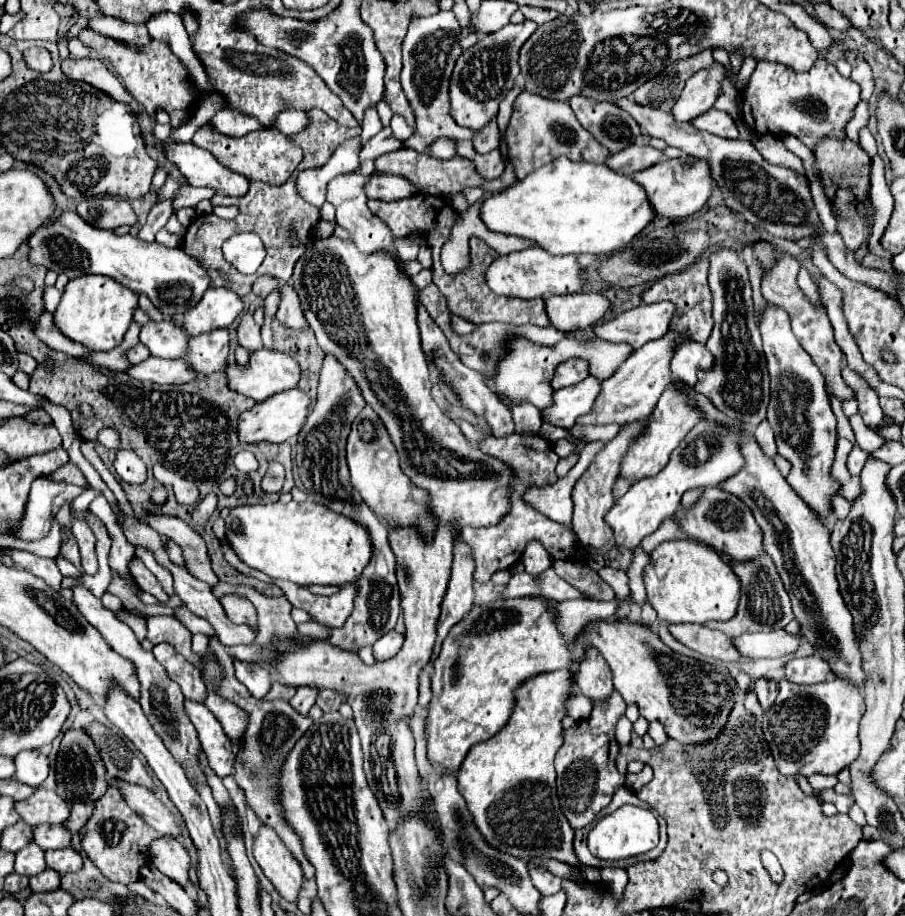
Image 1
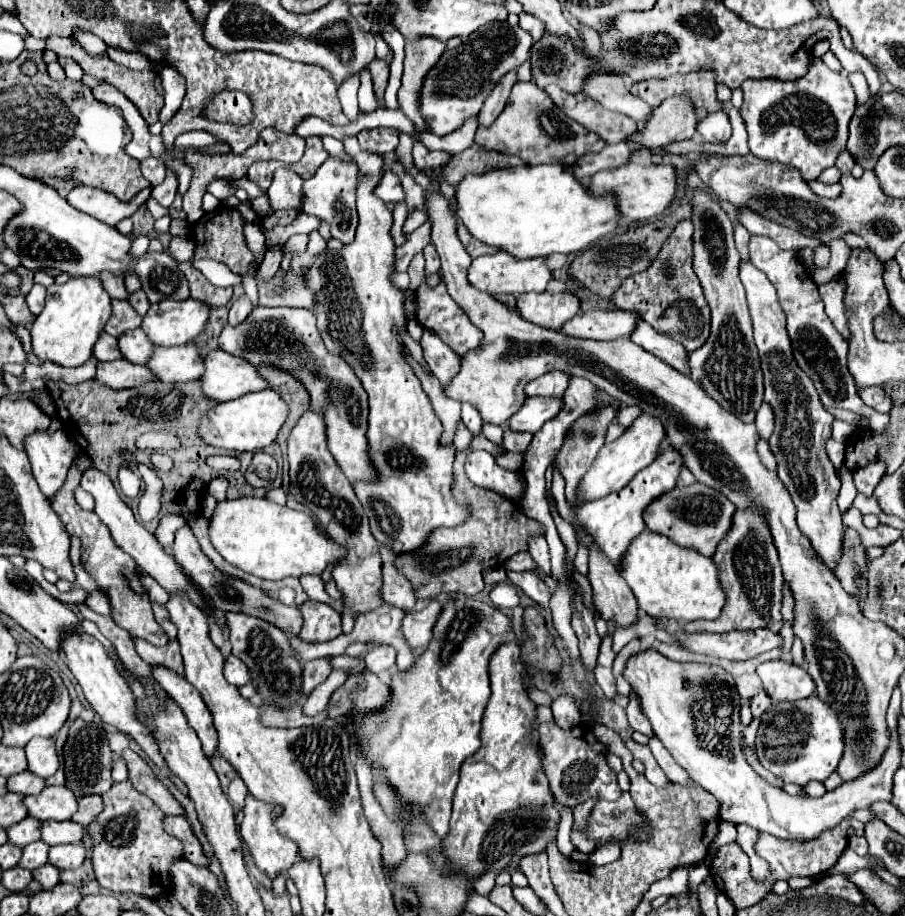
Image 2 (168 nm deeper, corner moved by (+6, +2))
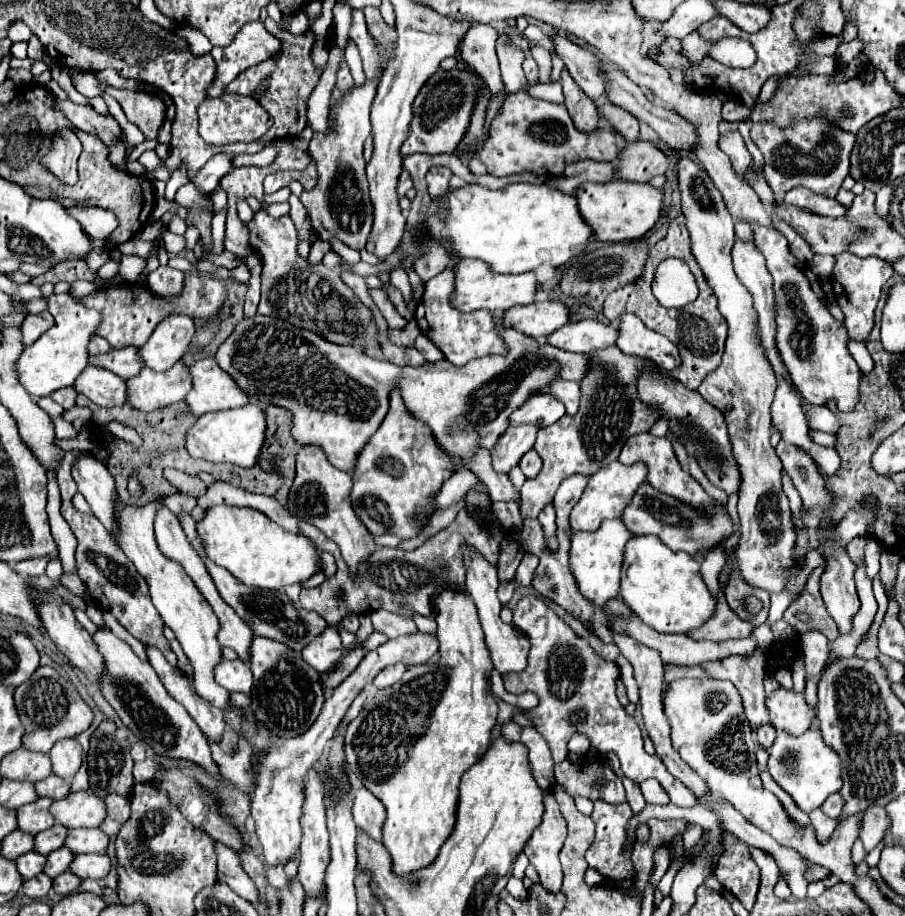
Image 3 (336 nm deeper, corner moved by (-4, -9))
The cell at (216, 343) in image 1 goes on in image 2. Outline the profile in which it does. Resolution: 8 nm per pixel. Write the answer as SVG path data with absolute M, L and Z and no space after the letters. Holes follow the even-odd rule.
M193 342L171 348L155 348L149 364L145 366L149 366L159 382L191 382L205 370L199 348Z

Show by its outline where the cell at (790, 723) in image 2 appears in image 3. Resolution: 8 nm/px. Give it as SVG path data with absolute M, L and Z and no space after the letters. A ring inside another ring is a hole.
M815 725L799 737L793 737L787 731L777 731L777 739L771 745L771 759L767 763L767 769L771 777L779 783L779 787L783 787L805 813L819 807L831 793L839 791L843 785L841 759L823 741L823 735Z

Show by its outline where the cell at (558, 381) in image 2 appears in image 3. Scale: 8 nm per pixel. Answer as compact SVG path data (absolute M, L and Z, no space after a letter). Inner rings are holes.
M537 393L511 415L511 425L541 421L543 427L547 427L559 421L563 415L565 415L565 405L553 393Z

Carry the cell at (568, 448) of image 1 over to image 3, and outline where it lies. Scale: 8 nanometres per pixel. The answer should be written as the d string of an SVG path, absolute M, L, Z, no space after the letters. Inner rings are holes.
M621 517L605 519L597 531L577 531L571 537L571 571L577 579L579 591L599 607L603 607L607 599L619 595L623 551L629 539L633 539L633 533L627 531Z

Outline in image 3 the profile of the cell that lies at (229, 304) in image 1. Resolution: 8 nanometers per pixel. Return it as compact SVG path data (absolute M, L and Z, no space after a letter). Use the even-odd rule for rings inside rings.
M173 315L157 325L149 341L139 349L141 359L155 371L167 371L179 361L195 335L195 321L189 315Z

